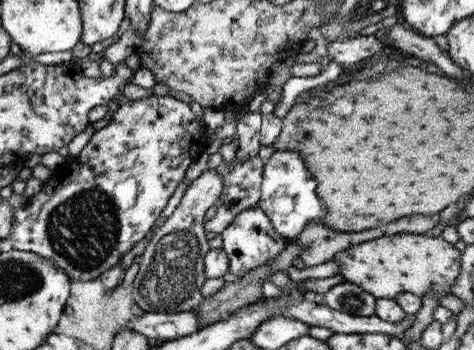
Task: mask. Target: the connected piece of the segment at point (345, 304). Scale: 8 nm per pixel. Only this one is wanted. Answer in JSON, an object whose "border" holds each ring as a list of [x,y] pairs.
{"border":[[[348,281],[333,286],[324,293],[324,305],[351,314],[370,316],[376,314],[376,297]]]}

